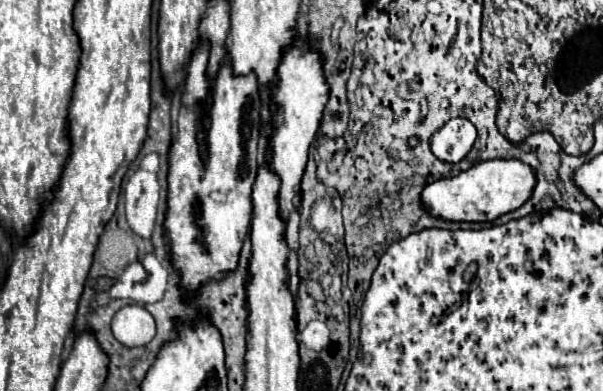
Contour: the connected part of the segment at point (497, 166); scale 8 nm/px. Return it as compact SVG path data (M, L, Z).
M486 160L454 178L444 178L428 184L422 192L422 202L432 216L456 222L492 222L526 204L534 192L534 170L520 160Z

